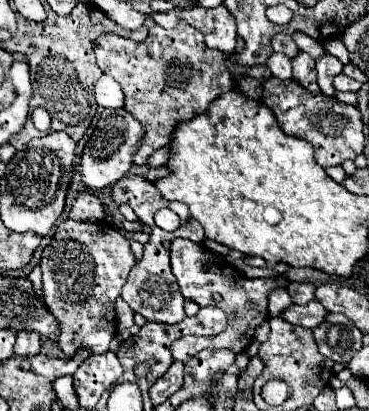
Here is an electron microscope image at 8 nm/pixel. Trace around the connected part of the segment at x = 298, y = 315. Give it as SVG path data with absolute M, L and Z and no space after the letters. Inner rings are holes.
M314 299L308 305L294 305L292 303L280 317L286 319L288 323L312 329L312 327L318 327L322 323L322 319L326 317L326 309L322 307L322 303L318 303Z

